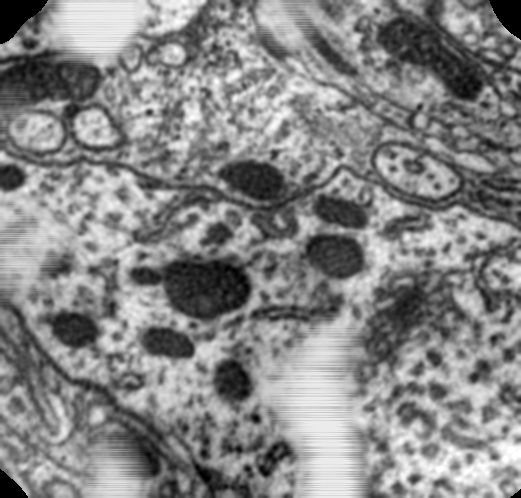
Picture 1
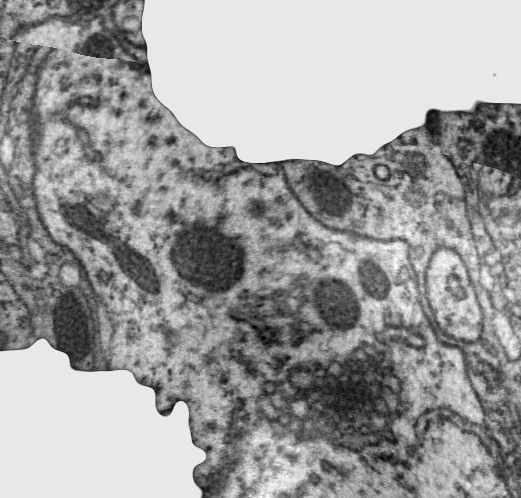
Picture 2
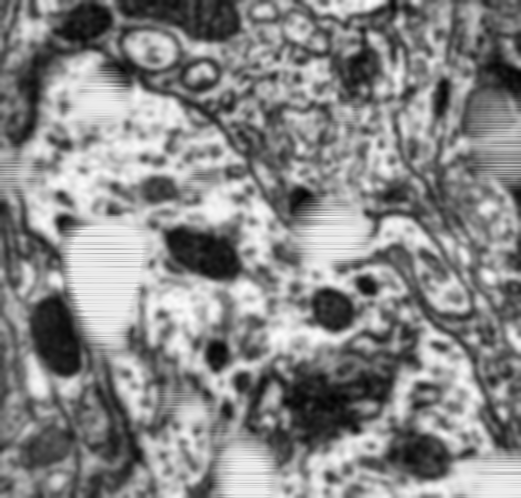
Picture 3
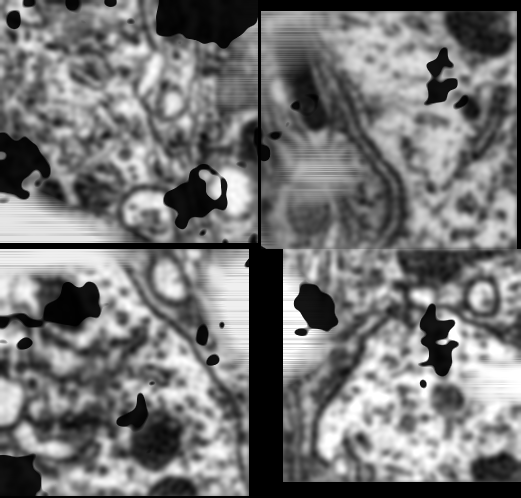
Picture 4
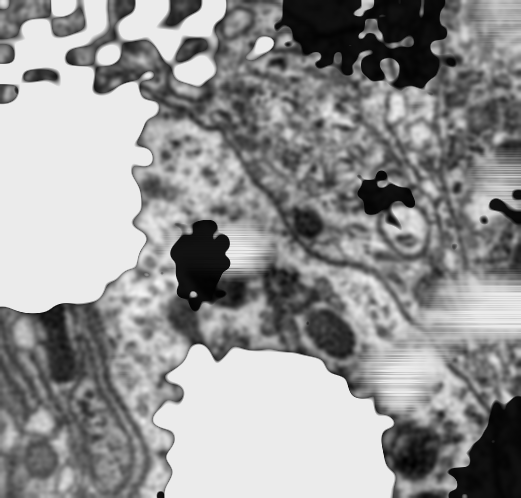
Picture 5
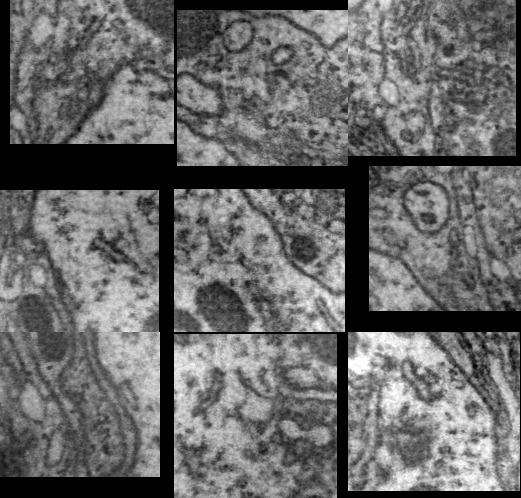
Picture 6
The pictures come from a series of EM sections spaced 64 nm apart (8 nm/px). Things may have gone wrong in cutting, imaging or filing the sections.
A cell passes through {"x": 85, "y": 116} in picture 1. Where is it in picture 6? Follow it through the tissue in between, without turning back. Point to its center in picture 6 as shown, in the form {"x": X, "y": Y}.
{"x": 187, "y": 89}

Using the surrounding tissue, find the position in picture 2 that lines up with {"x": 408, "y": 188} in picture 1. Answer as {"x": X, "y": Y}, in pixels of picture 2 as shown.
{"x": 436, "y": 302}

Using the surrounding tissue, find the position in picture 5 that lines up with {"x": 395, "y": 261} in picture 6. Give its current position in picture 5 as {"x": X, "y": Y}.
{"x": 374, "y": 283}

